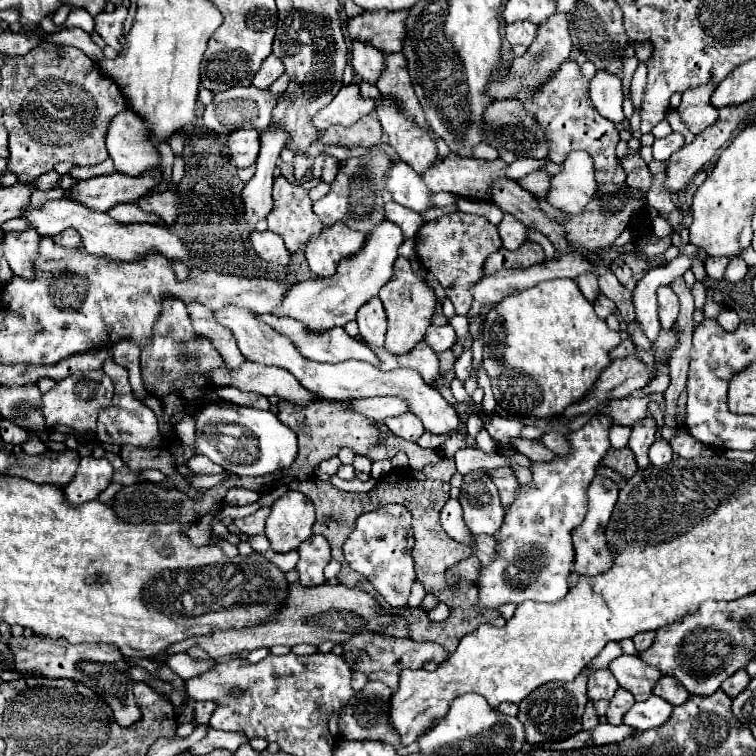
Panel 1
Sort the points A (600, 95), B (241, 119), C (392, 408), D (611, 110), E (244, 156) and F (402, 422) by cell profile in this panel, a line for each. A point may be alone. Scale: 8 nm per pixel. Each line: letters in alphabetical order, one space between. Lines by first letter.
A D
B
C
E
F

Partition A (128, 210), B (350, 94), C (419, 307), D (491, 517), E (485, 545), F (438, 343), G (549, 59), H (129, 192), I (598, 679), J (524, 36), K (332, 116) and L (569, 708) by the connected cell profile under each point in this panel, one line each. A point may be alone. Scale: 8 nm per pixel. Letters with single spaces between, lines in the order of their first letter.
A
B K
C
D
E
F
G
H
I
J
L

